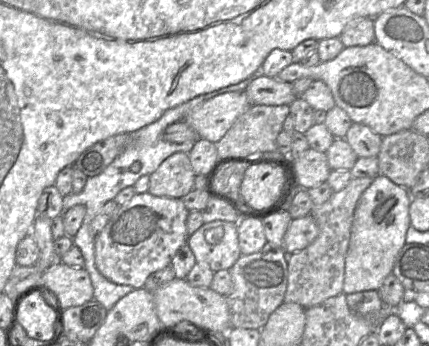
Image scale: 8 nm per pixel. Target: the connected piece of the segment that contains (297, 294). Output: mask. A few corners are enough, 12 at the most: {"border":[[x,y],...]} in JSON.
{"border":[[353,178],[310,215],[319,233],[291,253],[284,302],[343,292],[354,212],[373,178]]}

